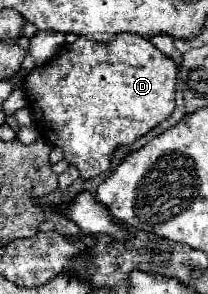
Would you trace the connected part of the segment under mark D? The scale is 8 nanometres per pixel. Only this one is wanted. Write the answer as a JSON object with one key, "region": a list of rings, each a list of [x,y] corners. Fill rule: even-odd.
{"region":[[[121,34],[115,36],[111,44],[97,44],[89,42],[85,36],[79,36],[73,44],[67,44],[55,60],[33,68],[33,72],[25,78],[23,90],[27,92],[27,100],[35,116],[35,126],[41,136],[53,146],[63,148],[65,160],[79,168],[81,178],[95,178],[109,168],[111,156],[117,146],[135,142],[139,136],[149,132],[173,112],[175,82],[175,62],[169,56],[161,54],[143,36]]]}

